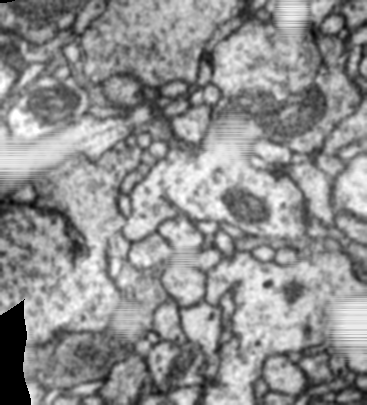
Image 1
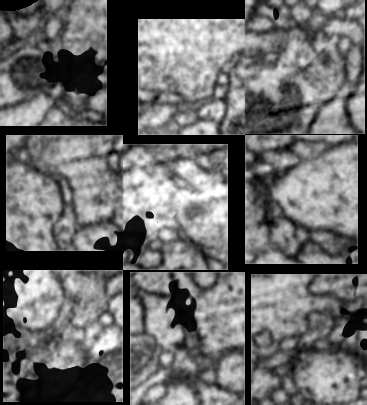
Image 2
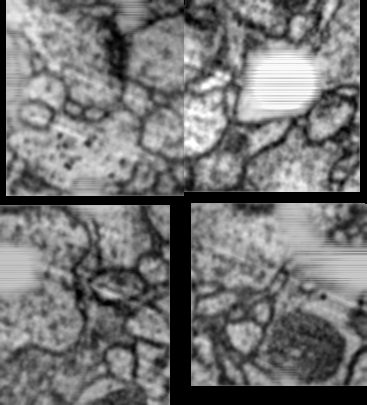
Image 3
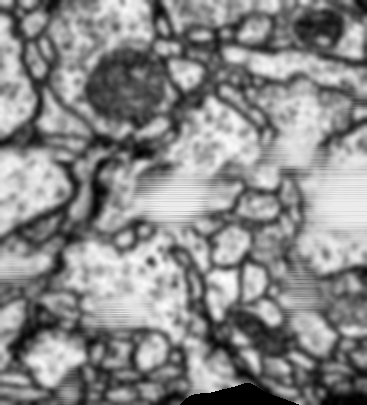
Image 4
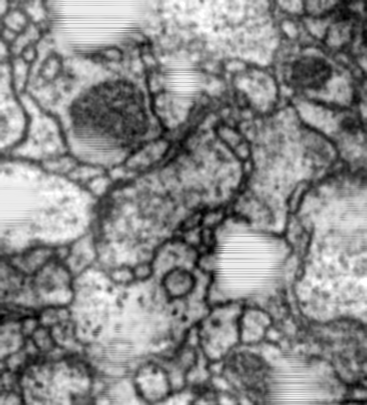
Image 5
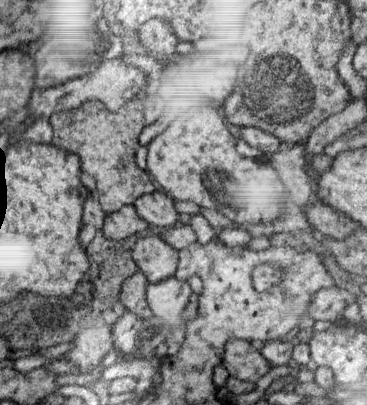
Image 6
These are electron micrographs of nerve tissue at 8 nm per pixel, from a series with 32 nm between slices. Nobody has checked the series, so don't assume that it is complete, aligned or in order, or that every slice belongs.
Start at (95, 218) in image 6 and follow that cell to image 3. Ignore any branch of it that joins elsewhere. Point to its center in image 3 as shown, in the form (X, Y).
(89, 268)

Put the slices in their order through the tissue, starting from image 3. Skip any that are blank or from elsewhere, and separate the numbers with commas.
3, 5, 2, 4, 1, 6

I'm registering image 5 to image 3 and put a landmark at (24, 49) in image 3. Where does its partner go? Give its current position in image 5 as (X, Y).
(196, 219)

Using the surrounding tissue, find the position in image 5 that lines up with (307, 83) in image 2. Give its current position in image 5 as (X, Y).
(66, 96)

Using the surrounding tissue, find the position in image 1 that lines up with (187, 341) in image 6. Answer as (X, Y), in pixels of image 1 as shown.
(224, 361)

